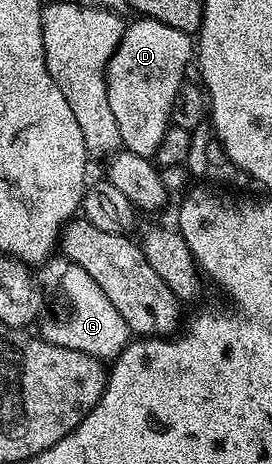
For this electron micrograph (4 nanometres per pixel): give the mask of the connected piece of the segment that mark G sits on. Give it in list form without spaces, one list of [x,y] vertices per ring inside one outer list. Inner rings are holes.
[[[73,264],[66,266],[61,277],[61,291],[69,302],[69,312],[65,319],[53,319],[45,327],[43,338],[47,343],[54,343],[63,349],[78,351],[102,361],[112,361],[128,348],[131,332],[127,321],[119,314],[119,309],[107,301],[107,293],[87,277],[87,271]]]

